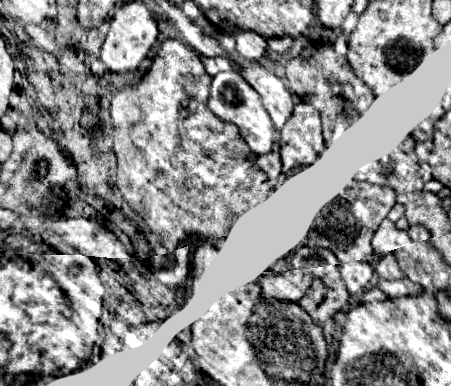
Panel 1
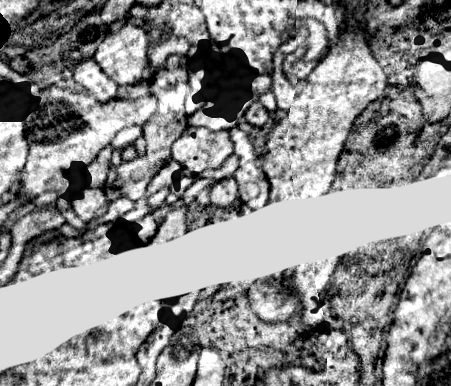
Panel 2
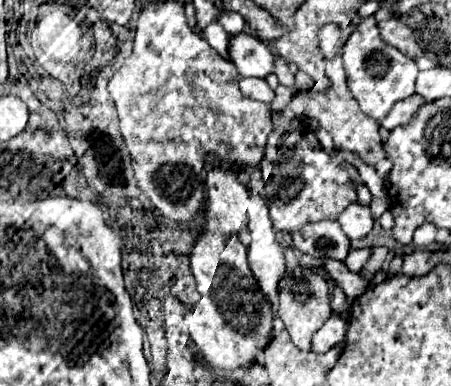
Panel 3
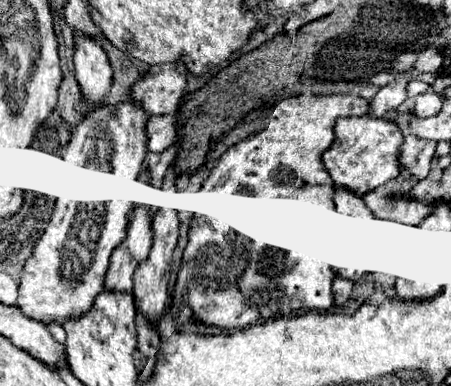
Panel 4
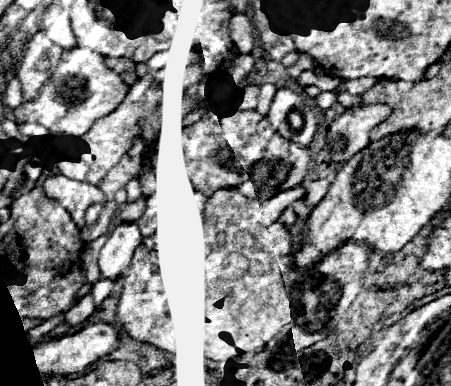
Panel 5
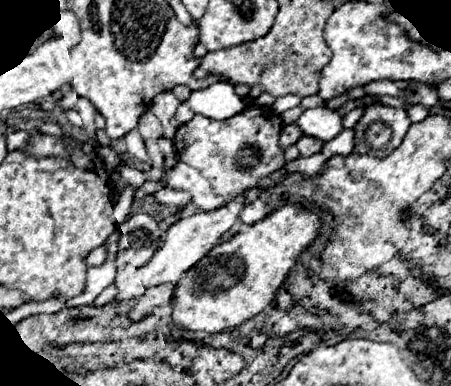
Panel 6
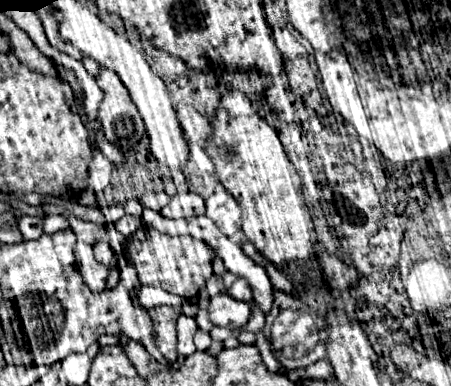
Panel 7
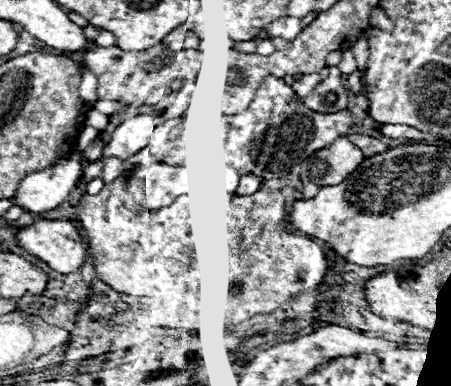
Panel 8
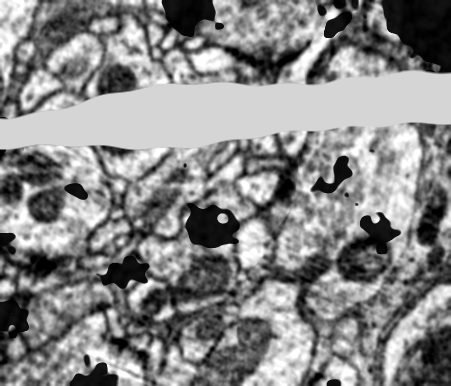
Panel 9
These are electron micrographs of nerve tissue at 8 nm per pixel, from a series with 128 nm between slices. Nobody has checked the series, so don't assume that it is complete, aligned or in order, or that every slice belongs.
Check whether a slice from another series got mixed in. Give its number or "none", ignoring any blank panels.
4

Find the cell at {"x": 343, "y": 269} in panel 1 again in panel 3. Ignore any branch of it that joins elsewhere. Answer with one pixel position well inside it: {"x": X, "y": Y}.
{"x": 324, "y": 239}

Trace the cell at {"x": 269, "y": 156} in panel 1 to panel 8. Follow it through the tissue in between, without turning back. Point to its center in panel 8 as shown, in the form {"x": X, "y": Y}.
{"x": 248, "y": 184}

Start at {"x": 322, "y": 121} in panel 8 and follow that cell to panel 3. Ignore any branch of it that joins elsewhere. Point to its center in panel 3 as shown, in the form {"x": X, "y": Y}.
{"x": 300, "y": 185}

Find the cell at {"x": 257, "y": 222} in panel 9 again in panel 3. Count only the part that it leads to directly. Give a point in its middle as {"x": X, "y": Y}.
{"x": 265, "y": 257}

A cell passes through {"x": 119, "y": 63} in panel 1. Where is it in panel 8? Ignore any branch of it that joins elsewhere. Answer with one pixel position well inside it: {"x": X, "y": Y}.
{"x": 58, "y": 243}

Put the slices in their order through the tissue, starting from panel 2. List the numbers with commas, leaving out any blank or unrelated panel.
2, 7, 6, 3, 5, 9, 8, 1

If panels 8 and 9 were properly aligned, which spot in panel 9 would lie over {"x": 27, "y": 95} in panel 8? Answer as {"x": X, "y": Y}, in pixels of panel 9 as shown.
{"x": 237, "y": 16}

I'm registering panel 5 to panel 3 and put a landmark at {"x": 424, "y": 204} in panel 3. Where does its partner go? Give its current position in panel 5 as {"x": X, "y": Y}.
{"x": 219, "y": 43}

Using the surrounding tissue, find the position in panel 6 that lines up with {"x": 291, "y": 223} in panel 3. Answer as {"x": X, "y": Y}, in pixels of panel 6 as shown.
{"x": 201, "y": 189}

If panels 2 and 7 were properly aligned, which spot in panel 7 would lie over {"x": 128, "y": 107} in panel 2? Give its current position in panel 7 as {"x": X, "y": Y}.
{"x": 113, "y": 324}

